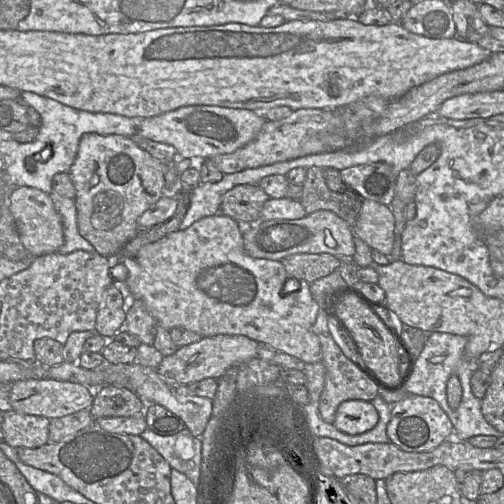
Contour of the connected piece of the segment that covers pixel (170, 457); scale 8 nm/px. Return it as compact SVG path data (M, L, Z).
M146 428L140 437L147 441L170 465L185 474L195 485L200 483L201 440L183 429L171 436L161 436Z

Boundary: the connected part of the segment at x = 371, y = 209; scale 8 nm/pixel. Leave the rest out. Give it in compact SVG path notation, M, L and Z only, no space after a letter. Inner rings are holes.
M365 199L353 233L371 249L390 255L395 240L395 218L390 206Z

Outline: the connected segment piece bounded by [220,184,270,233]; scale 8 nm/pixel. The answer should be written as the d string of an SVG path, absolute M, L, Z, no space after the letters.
M259 184L237 185L222 196L220 213L238 222L243 233L243 228L246 225L260 219L261 210L268 199L270 199L270 197L264 192Z

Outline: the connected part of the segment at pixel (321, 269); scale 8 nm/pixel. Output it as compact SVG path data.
M329 253L293 254L280 262L296 281L305 280L308 283L329 275L340 265L340 259Z

